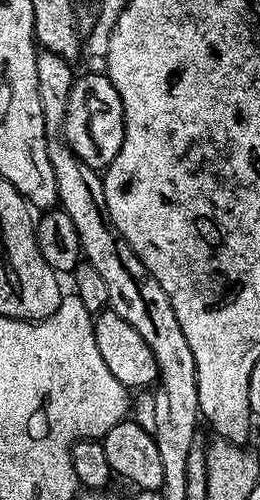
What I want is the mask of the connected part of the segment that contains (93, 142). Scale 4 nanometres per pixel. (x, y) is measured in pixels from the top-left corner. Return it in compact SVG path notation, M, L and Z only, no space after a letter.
M89 72L86 76L78 75L73 82L69 95L69 115L67 117L67 143L73 153L89 168L104 170L119 154L119 146L123 146L125 119L123 118L123 102L109 81L108 75Z

